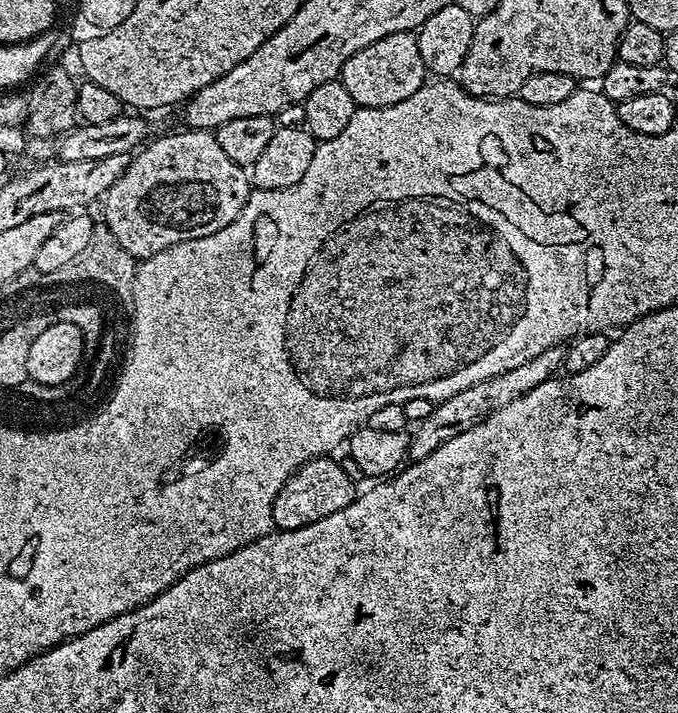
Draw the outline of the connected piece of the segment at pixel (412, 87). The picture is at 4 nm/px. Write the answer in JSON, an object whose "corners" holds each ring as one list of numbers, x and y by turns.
{"corners":[[399,32,390,34,354,54,344,63,344,69,340,72,339,79,350,82,353,96,359,98,361,108,373,107,374,100,368,96,376,96,380,88,376,85,376,71,384,64,384,97,382,103,386,106,394,106,410,94,414,94,426,82,426,69,422,62,422,54,418,50,418,42,412,32]]}

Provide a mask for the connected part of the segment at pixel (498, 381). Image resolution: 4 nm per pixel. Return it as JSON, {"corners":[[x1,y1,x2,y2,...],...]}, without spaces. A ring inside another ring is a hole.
{"corners":[[563,347,551,348,538,358,532,358,522,362,522,366,514,366,514,370,506,370,506,374,494,374,494,378,486,378,486,382,478,382,458,394,454,394,448,400,441,400,435,405,436,408,420,424,420,429,412,436,412,445,409,448,409,455,413,461,426,458,438,450,450,438,458,438,466,430,478,426,490,414,502,410,502,406,510,406,510,402,518,402,522,394,530,394,534,386,542,386,542,382,553,379,561,371,564,357,566,355]]}

